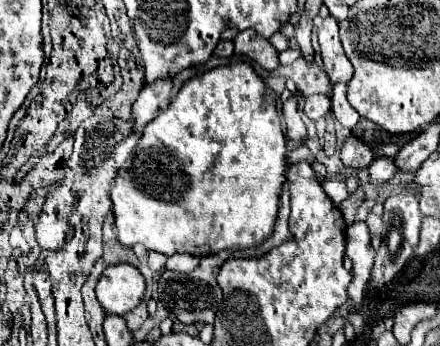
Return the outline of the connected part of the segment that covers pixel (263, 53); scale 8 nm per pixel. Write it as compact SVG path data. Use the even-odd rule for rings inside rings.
M252 29L240 31L236 35L234 53L236 55L246 55L248 59L256 61L266 71L274 71L278 67L278 51L270 45L268 39L252 33Z

